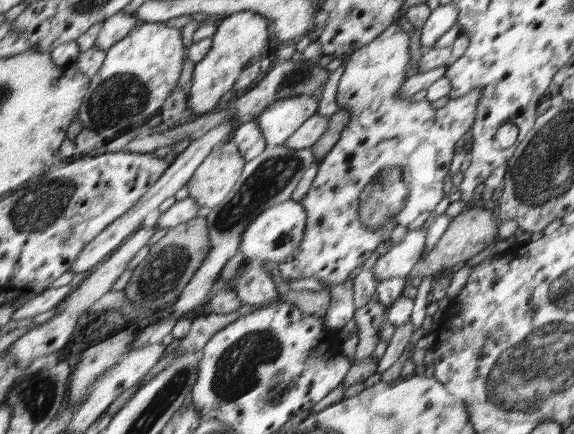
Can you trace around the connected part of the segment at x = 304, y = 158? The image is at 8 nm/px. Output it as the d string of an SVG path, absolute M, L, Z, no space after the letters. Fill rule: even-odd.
M283 145L266 147L266 149L253 160L246 161L240 177L237 179L229 194L217 206L211 207L207 214L208 232L210 236L209 255L205 257L204 264L189 281L188 287L183 291L179 300L171 306L169 316L160 318L155 323L143 328L132 342L132 350L163 341L163 338L172 332L175 324L184 314L193 310L205 296L215 290L215 280L221 268L239 252L239 243L244 228L266 208L291 199L297 183L300 181L305 169L313 165L316 160L311 153L311 148L295 150Z

